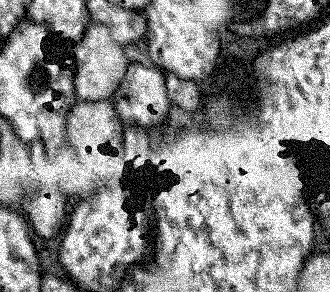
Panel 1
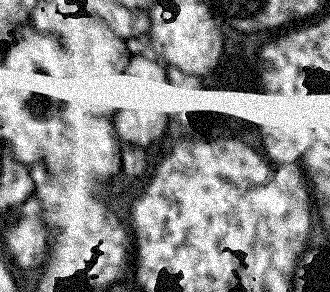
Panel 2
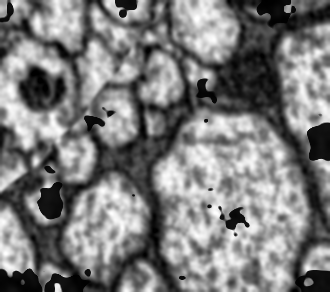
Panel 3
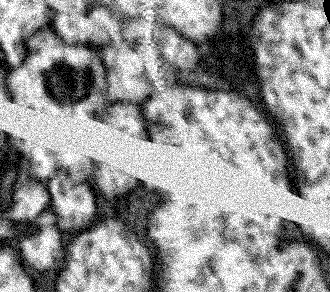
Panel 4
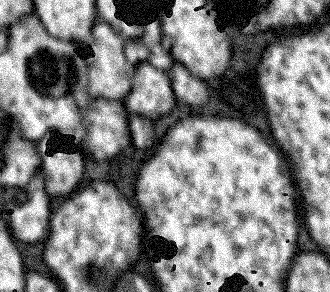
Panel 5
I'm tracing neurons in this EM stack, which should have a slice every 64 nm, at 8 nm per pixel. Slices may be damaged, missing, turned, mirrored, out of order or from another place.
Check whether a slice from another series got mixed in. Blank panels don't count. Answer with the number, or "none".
none

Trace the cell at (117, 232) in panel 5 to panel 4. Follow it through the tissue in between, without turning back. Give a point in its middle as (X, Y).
(106, 271)

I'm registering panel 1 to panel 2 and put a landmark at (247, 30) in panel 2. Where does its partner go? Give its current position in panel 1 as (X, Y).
(244, 34)

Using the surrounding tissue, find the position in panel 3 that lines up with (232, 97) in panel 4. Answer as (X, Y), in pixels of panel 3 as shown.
(252, 115)

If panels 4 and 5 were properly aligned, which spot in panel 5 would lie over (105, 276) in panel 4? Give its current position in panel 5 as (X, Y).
(96, 241)

